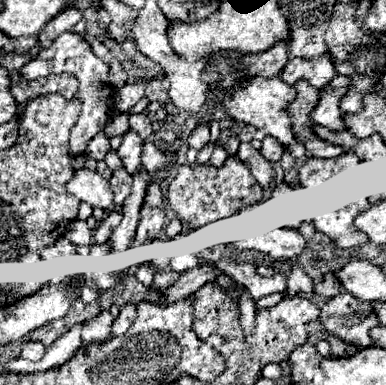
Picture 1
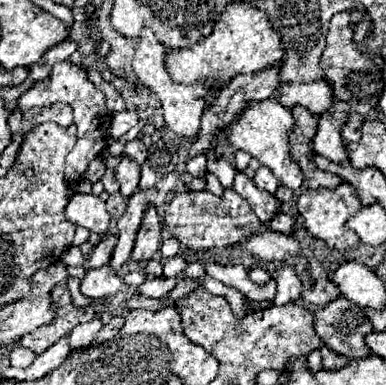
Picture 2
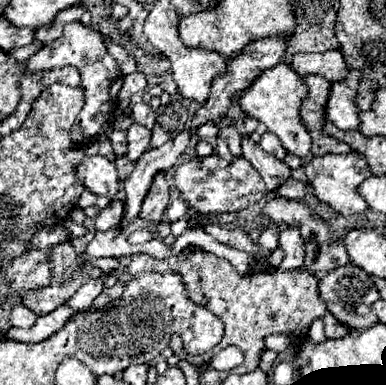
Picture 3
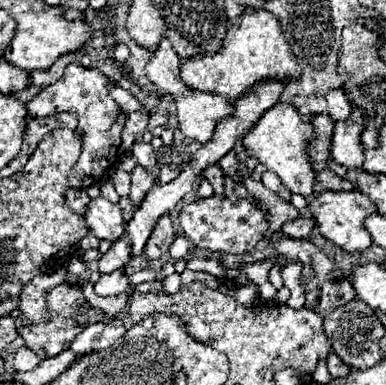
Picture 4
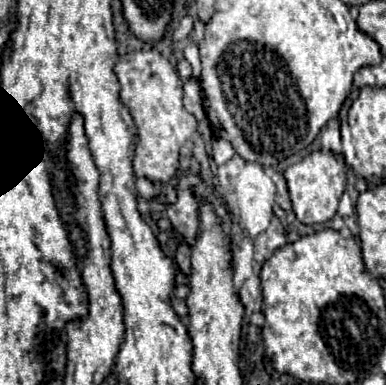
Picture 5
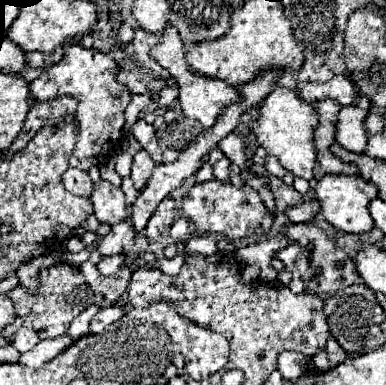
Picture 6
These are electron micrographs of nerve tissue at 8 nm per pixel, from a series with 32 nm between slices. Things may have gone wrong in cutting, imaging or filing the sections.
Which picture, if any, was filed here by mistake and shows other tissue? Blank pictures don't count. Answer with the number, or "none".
5

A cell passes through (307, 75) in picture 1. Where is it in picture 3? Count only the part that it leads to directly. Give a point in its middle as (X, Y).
(332, 65)

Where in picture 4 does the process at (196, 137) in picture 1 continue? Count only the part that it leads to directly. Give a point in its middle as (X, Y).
(214, 175)

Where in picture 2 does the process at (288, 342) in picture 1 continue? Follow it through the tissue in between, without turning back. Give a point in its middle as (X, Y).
(267, 340)

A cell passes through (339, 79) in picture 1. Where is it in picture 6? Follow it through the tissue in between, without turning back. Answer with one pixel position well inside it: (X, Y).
(350, 133)

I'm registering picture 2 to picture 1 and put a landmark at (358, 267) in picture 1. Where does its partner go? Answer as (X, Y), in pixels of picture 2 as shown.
(348, 271)

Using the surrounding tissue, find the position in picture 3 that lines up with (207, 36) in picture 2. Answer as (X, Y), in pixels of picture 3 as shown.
(217, 0)

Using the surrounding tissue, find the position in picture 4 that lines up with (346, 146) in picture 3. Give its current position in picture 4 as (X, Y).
(347, 183)

